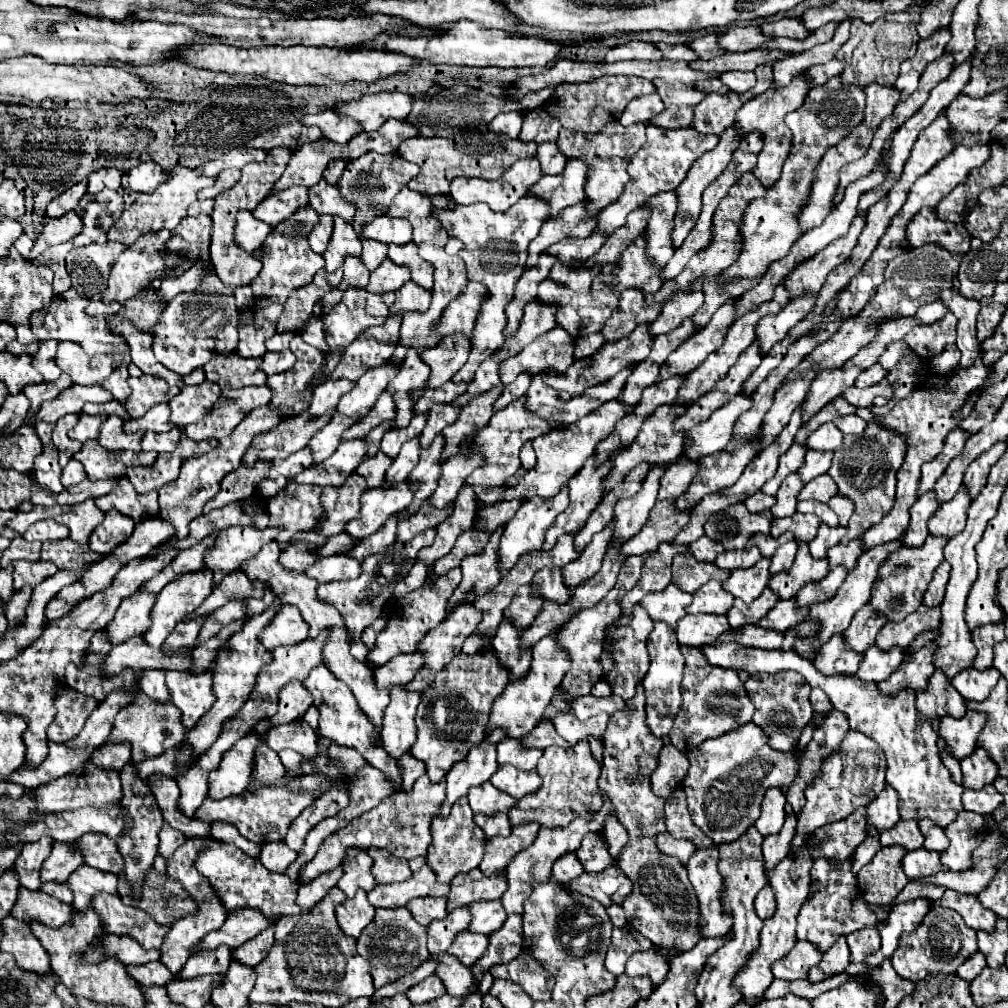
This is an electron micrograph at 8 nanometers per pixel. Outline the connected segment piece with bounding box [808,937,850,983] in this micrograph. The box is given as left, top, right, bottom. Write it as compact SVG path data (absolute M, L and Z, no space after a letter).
M838 939L834 943L834 947L830 947L830 951L824 953L822 961L818 963L818 967L812 967L808 973L808 981L810 983L818 983L834 973L842 973L850 963L850 951L848 951L848 943L846 939Z

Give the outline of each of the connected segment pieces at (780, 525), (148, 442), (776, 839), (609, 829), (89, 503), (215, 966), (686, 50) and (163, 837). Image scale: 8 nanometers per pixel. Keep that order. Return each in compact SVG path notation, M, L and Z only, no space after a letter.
M794 513L790 517L782 517L782 519L774 519L772 527L778 531L792 531L796 541L810 541L814 539L818 527L820 527L820 519L816 515L810 513Z
M172 429L172 431L166 431L166 433L154 433L154 431L148 431L142 439L142 449L144 451L174 451L178 441L180 441L180 431L178 429Z
M786 815L784 827L778 833L774 833L774 835L764 837L762 851L764 851L766 869L772 869L774 863L780 863L788 855L794 835L796 835L796 817L794 815Z
M606 819L606 827L602 827L602 833L606 837L606 843L612 851L614 857L618 857L620 849L622 849L622 843L628 843L628 833L620 827L620 821L618 819Z
M86 499L78 505L72 505L66 513L60 515L60 523L68 525L70 539L74 539L80 545L88 545L90 533L102 523L104 513L98 511L92 499Z
M216 947L214 951L198 951L194 953L184 969L182 969L182 979L190 977L200 977L200 975L212 975L212 973L226 973L226 967L230 965L230 949L228 947Z
M658 43L658 47L664 51L666 59L684 59L686 63L698 61L698 55L694 55L690 45L672 45L670 47L670 45L664 45L664 43Z
M168 825L162 827L162 831L160 831L160 855L162 855L162 857L170 859L172 853L174 853L182 843L186 843L186 839L184 839L184 835L182 835L180 831L176 831L176 829L168 827Z

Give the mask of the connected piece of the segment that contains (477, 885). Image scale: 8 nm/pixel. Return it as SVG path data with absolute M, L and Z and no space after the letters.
M474 869L470 873L456 875L450 883L450 893L448 893L448 911L470 905L474 901L492 901L500 899L502 893L506 891L506 873L502 875L482 875L482 871Z

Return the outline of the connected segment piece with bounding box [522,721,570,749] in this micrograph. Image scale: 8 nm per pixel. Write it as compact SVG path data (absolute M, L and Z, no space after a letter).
M542 721L538 723L538 727L534 727L534 731L530 731L530 735L522 737L522 745L524 747L534 747L534 749L546 749L550 745L560 745L560 747L570 747L570 743L566 743L554 729L554 725L550 721Z

